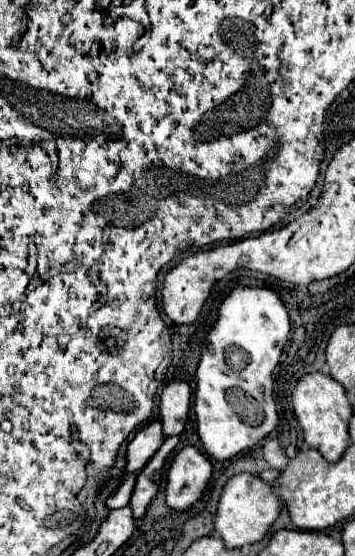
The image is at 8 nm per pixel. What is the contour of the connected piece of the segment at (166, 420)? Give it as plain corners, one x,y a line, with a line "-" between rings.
175,380
167,384
161,396
161,422
165,436
181,434
185,428
185,422
189,420
189,408
193,402
191,386
183,380

